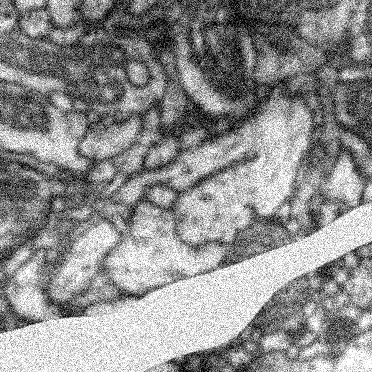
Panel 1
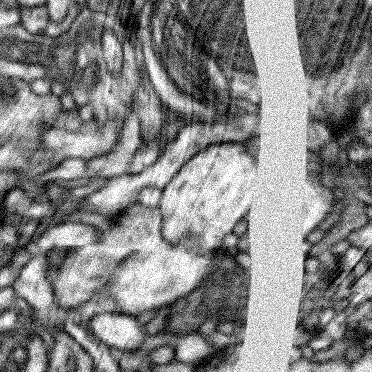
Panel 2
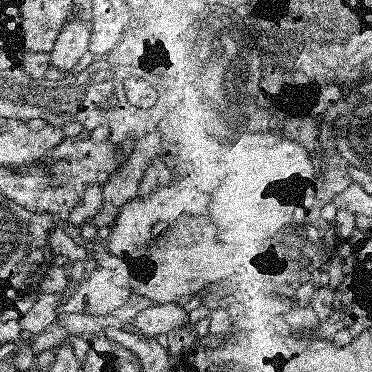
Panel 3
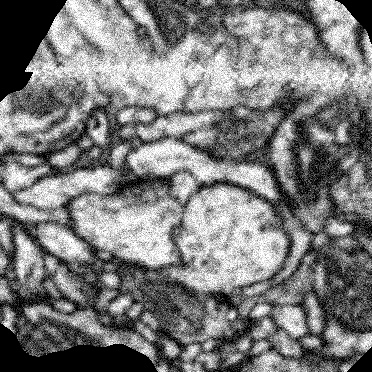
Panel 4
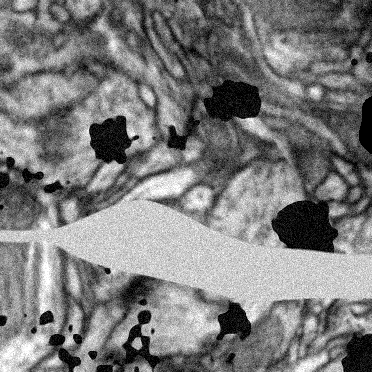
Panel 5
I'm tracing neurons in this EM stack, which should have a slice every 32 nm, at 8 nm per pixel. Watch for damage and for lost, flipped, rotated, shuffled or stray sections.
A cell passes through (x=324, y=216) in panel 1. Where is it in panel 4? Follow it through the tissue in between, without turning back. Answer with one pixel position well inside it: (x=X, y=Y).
(x=261, y=328)

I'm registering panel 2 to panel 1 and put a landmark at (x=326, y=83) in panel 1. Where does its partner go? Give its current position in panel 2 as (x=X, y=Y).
(x=337, y=164)

